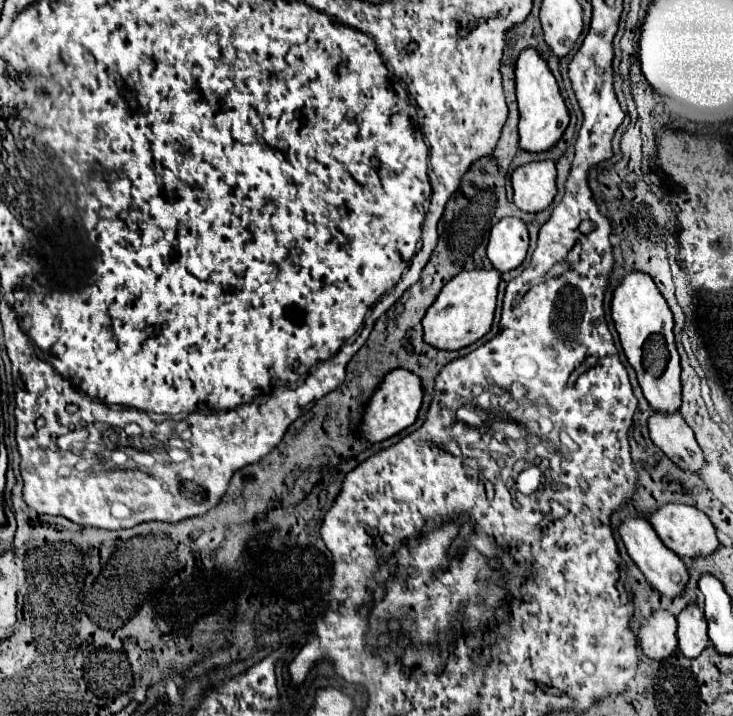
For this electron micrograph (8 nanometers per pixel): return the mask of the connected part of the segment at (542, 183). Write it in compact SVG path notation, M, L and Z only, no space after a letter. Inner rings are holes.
M528 162L514 170L514 204L524 212L544 210L556 196L556 162Z

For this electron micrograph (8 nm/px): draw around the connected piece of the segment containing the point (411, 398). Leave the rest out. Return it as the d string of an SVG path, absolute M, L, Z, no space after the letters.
M404 368L392 370L386 374L384 382L380 384L380 390L372 394L372 404L368 404L368 418L364 418L364 440L368 442L382 442L392 438L394 434L402 432L404 428L412 426L418 418L420 406L422 406L424 390L420 378Z

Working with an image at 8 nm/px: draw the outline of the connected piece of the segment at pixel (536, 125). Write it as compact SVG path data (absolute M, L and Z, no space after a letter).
M526 48L516 62L516 96L520 108L520 148L528 152L542 152L554 146L570 122L570 112L560 96L558 82L548 68L546 58L536 48Z

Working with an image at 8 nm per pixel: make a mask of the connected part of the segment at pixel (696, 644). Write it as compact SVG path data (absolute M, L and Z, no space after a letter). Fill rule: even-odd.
M688 604L678 616L678 648L684 656L696 658L708 644L708 626L698 604Z

